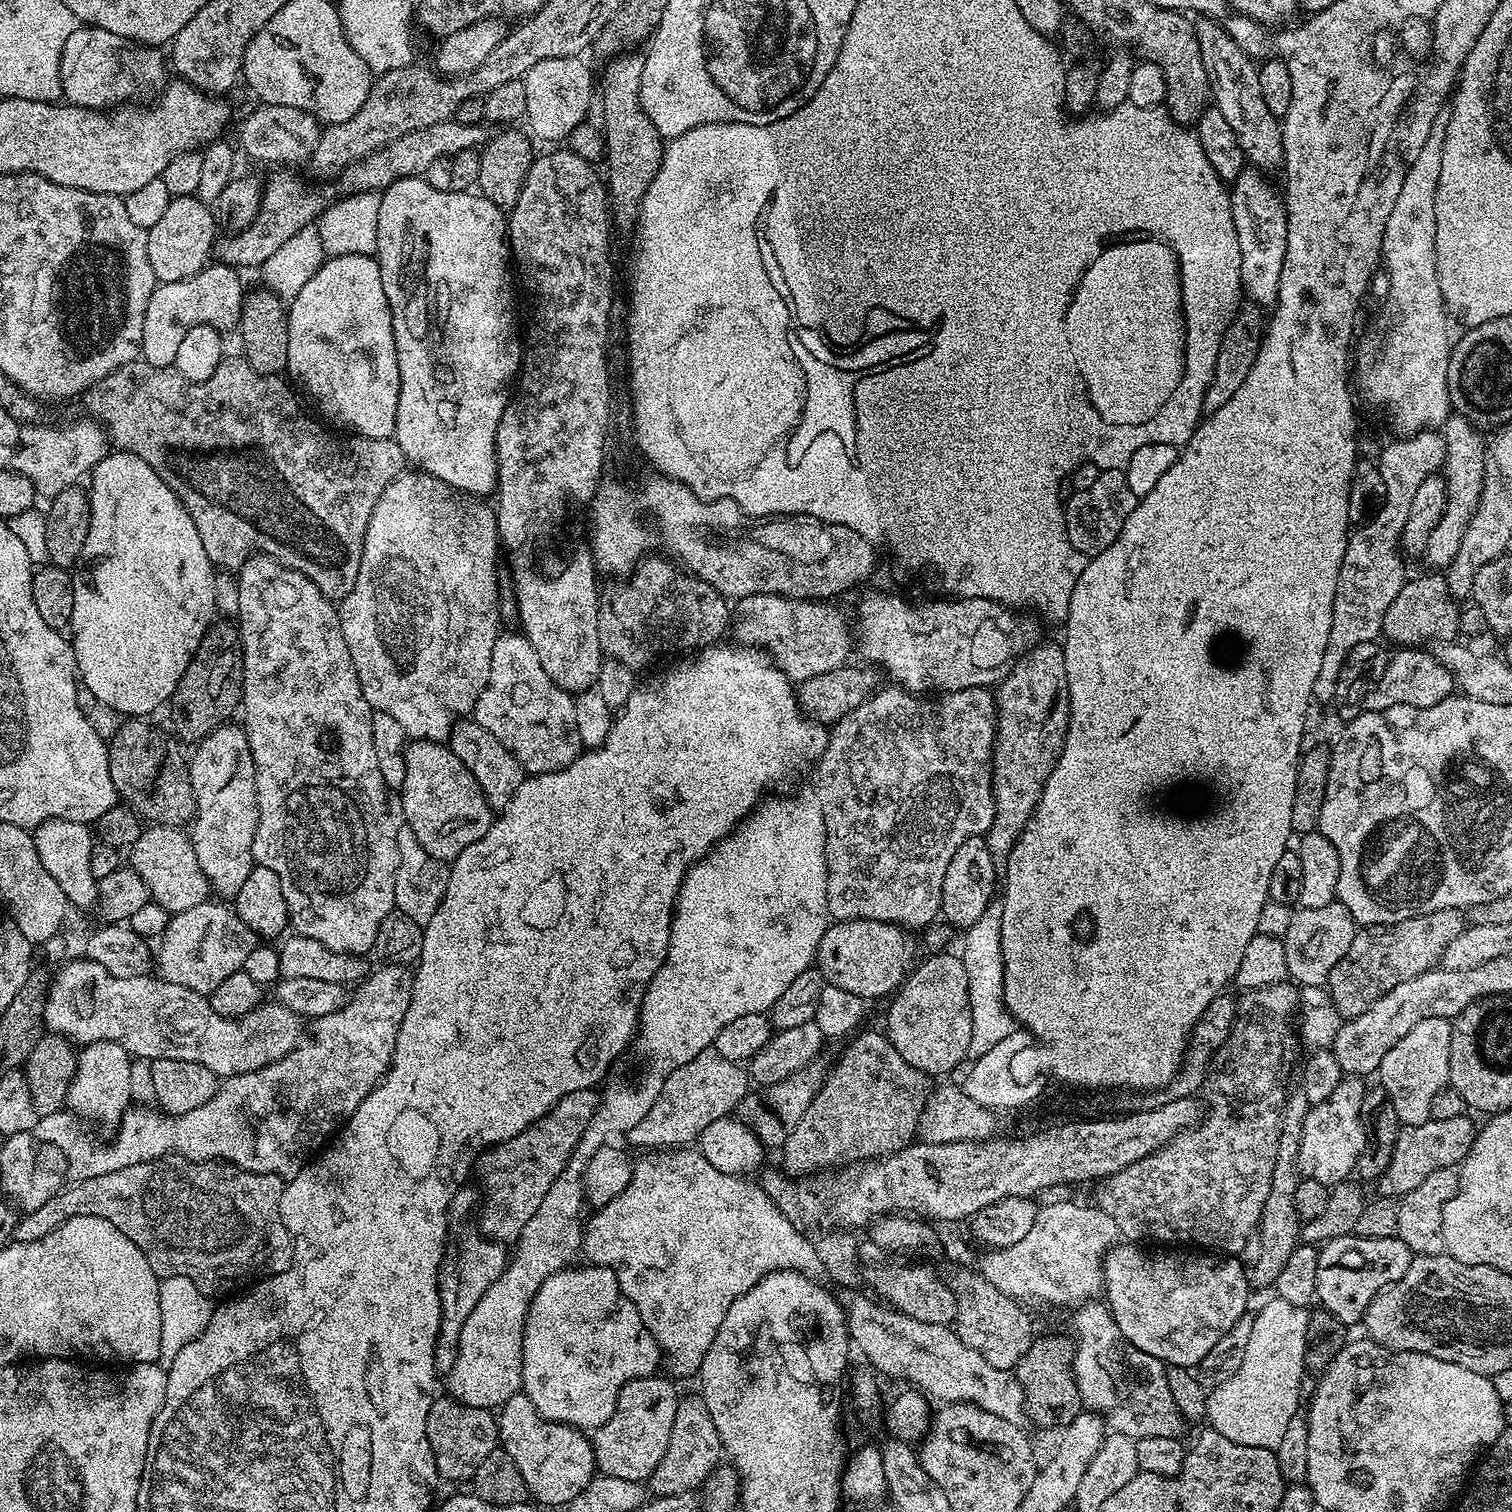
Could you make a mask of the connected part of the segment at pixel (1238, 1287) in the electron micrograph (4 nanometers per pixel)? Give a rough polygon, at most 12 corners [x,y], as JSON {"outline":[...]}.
{"outline":[[1228,1254],[1104,1255],[1124,1337],[1195,1369],[1249,1311]]}

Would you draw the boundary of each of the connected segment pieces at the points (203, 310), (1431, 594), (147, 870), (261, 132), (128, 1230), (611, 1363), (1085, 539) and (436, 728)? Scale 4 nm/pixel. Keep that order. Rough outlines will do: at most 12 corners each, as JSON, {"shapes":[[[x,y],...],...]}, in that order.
{"shapes":[[[232,267],[157,283],[142,318],[140,356],[172,368],[190,329],[223,314]],[[1439,571],[1405,579],[1382,618],[1396,646],[1452,642],[1460,608]],[[145,827],[131,868],[165,913],[209,899],[184,828]],[[260,104],[238,148],[272,166],[311,161],[322,128],[294,106]],[[176,1153],[80,1180],[15,1243],[105,1218],[157,1279],[282,1274],[285,1181]],[[569,1266],[524,1318],[522,1391],[581,1430],[658,1342],[609,1268]],[[1106,468],[1063,505],[1064,533],[1086,557],[1122,534],[1137,496]],[[401,472],[338,604],[366,702],[447,741],[500,628],[493,505]]]}

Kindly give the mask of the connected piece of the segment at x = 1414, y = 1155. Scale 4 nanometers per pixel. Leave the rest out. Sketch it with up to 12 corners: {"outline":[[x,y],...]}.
{"outline":[[1467,1115],[1403,1125],[1376,1182],[1402,1197],[1462,1164],[1478,1131]]}

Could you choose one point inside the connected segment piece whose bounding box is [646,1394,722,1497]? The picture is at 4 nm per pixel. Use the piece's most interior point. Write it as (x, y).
(694, 1452)

